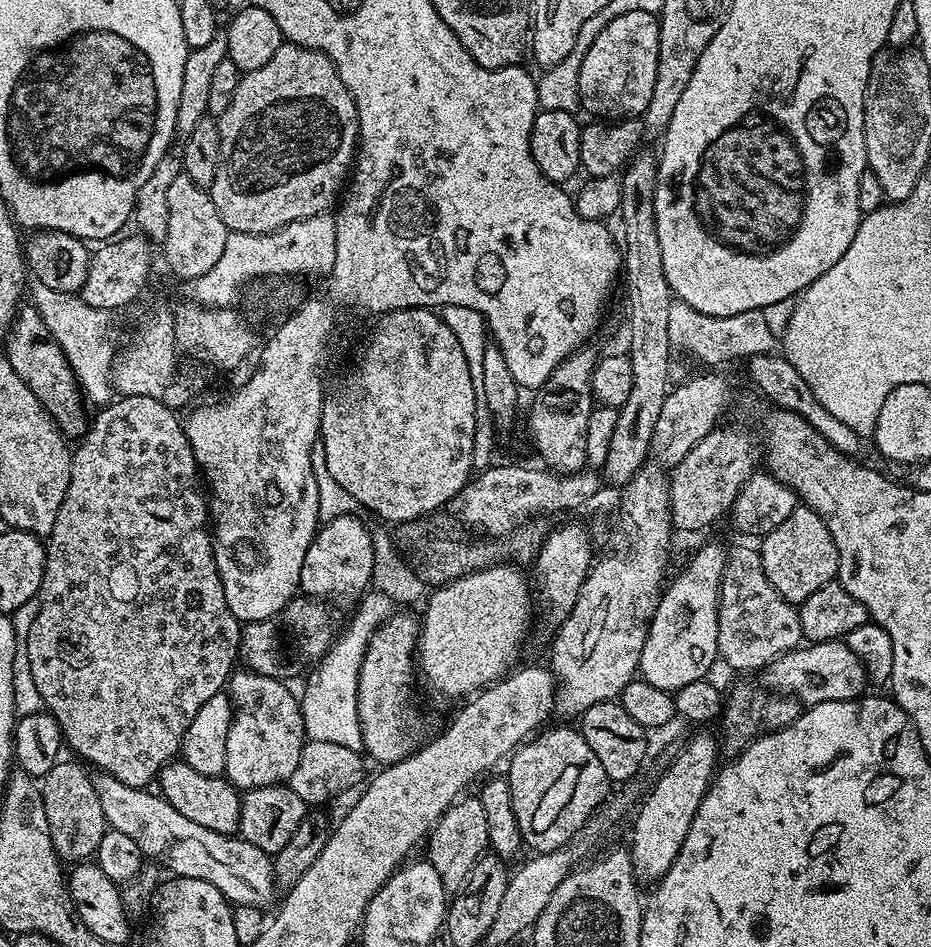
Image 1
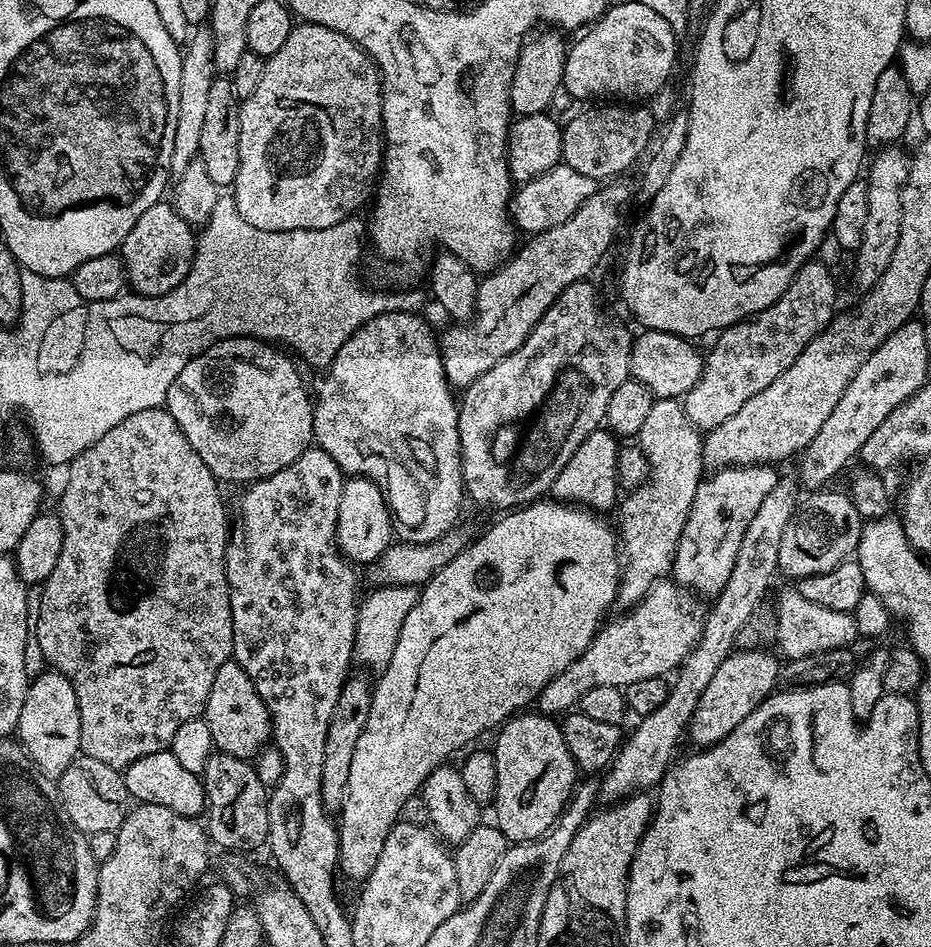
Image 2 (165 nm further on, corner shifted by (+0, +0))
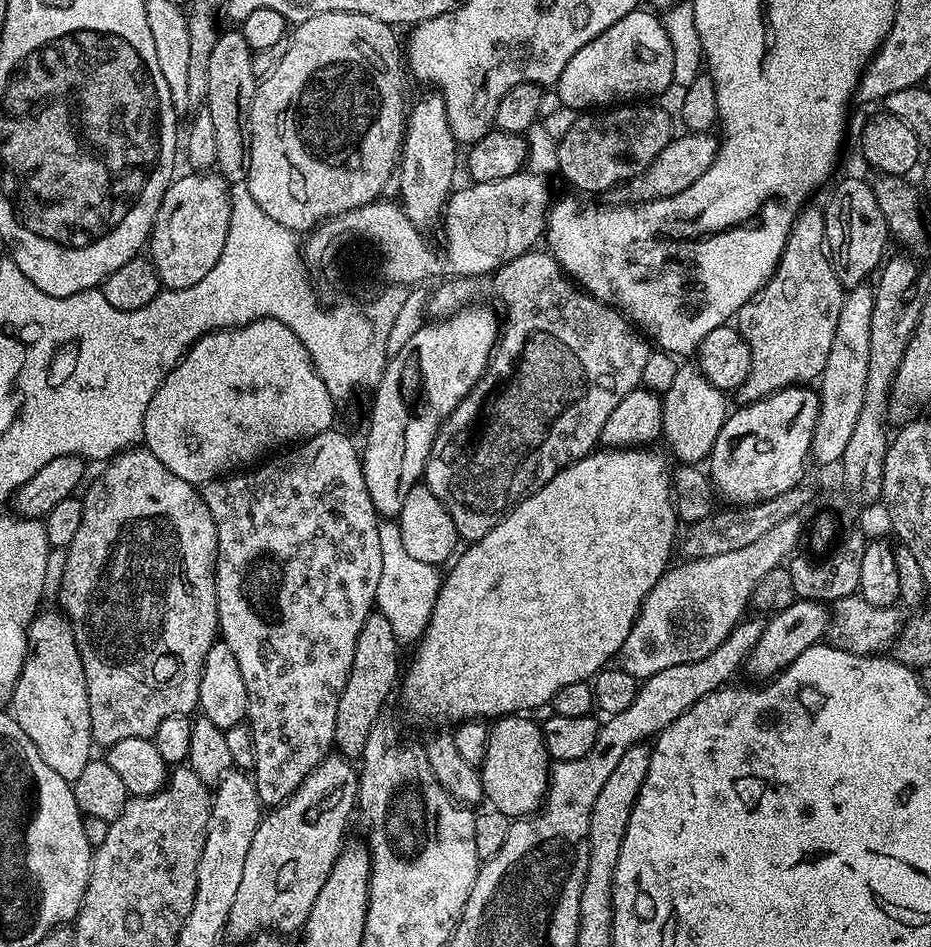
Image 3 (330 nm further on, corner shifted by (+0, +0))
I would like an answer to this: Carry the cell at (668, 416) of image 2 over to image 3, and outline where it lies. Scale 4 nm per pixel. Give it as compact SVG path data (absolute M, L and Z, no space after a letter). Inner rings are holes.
M695 363L680 364L678 374L674 374L674 382L670 390L662 393L664 405L662 406L662 433L663 443L672 447L671 455L680 459L681 465L695 464L707 461L712 453L714 442L718 442L718 430L730 415L728 408L729 397L716 388L700 372Z

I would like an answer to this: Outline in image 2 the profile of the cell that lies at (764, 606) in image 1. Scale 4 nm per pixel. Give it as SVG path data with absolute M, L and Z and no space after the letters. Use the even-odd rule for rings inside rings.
M794 586L781 590L780 597L774 600L774 607L780 623L778 648L785 652L788 660L806 658L806 654L822 654L826 650L838 650L857 643L856 617L853 613L826 610L826 606L818 606L818 602L802 598L802 594Z

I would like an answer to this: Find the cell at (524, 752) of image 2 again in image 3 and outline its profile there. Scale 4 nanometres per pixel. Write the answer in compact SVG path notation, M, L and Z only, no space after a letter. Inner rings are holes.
M528 714L499 717L489 727L486 758L479 765L484 800L510 818L532 815L548 795L550 757L544 741L544 729L530 717Z

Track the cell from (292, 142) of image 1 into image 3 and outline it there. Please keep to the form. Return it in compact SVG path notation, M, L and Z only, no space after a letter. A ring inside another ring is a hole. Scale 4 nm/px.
M335 12L334 14L318 14L318 18L306 18L306 22L295 25L287 37L288 49L282 62L270 78L259 81L256 85L254 102L248 111L248 137L250 138L250 174L246 181L250 194L254 194L254 202L266 210L274 222L286 226L291 232L308 234L332 216L342 215L355 208L373 203L382 193L387 179L397 171L400 149L404 147L404 129L406 127L406 104L404 108L404 76L406 64L402 59L402 44L396 41L397 29L386 22L378 22L378 18L370 18L370 14L350 14Z

